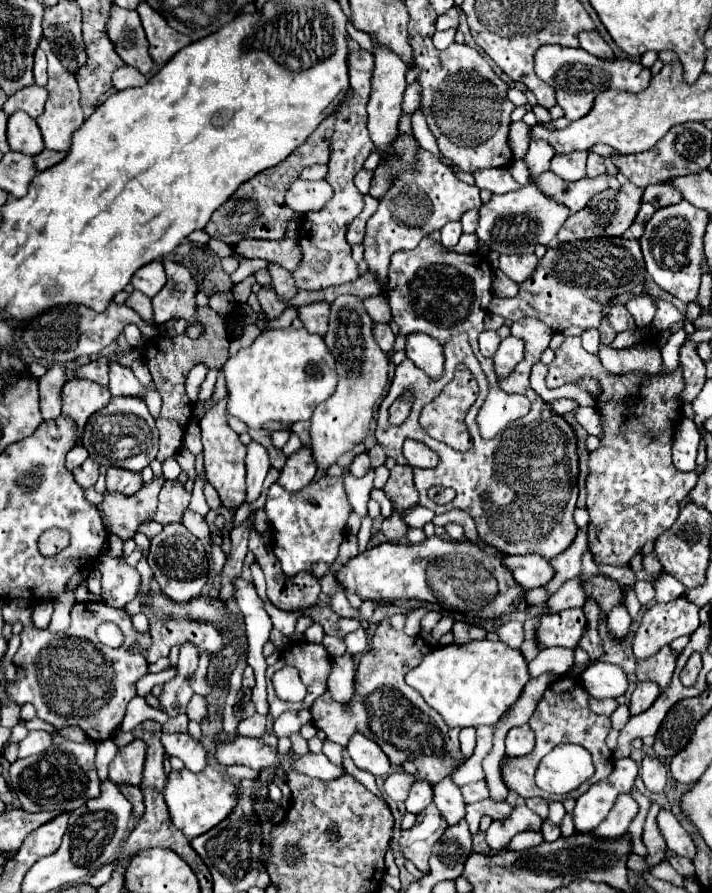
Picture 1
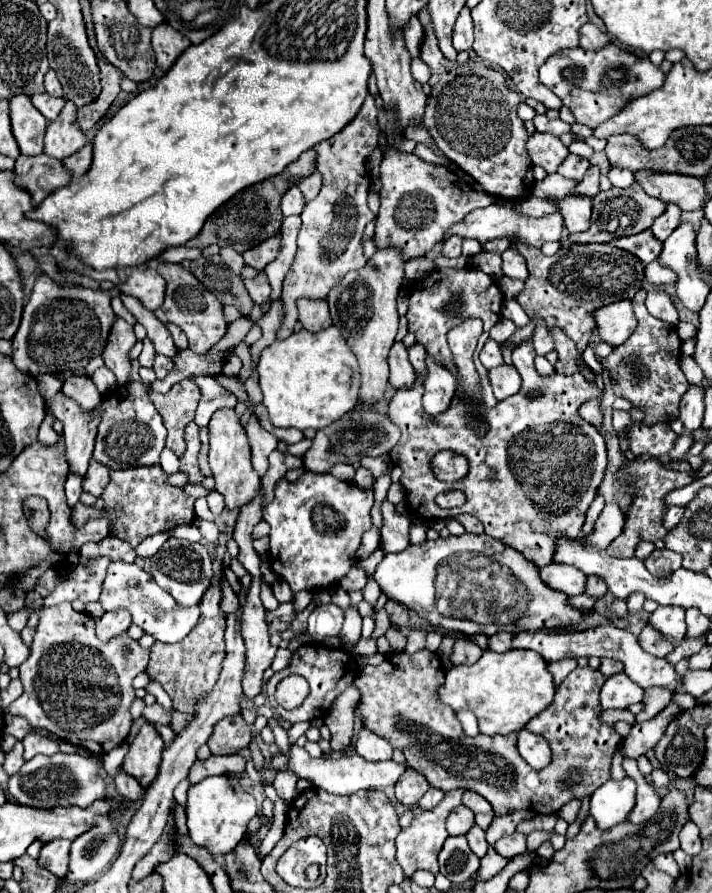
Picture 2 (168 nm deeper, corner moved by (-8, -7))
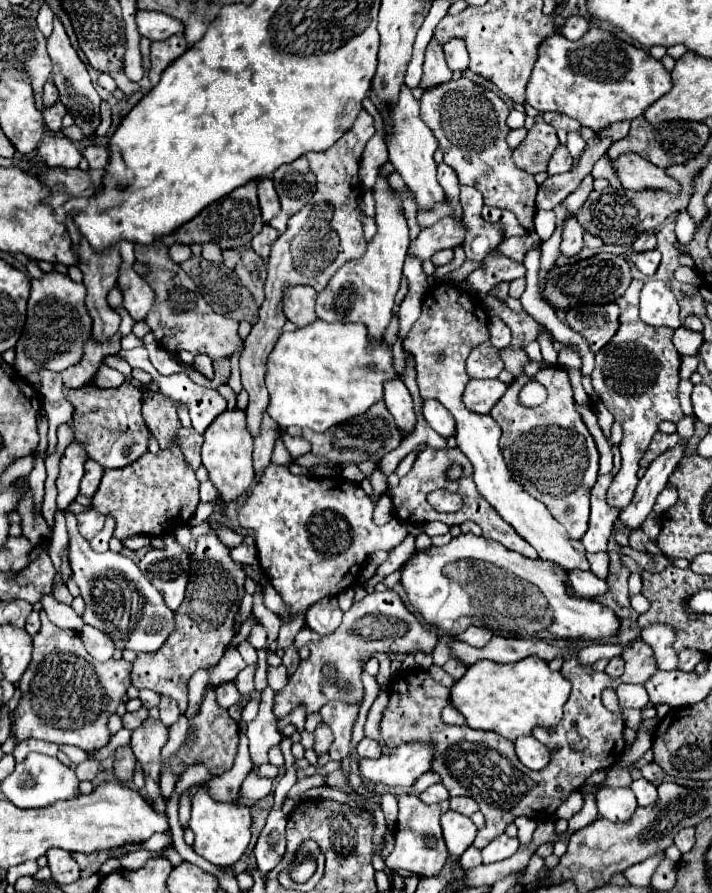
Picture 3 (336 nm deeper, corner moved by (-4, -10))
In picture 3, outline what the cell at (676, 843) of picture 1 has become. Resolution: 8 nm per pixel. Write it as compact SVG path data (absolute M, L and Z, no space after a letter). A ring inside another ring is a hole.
M682 828L682 830L676 834L674 844L678 846L680 852L688 852L688 850L694 846L694 828Z

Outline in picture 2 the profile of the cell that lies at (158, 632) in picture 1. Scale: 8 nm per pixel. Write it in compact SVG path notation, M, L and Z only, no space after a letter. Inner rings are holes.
M218 579L208 587L206 593L212 593L212 599L204 599L204 611L190 635L186 639L168 645L168 643L154 643L150 647L150 663L146 673L154 679L160 681L166 693L172 697L172 705L176 711L182 713L192 713L194 707L198 705L198 699L206 697L214 683L218 681L218 675L222 671L222 659L226 657L226 647L224 647L224 629L226 629L226 615L218 611L220 603L220 585Z

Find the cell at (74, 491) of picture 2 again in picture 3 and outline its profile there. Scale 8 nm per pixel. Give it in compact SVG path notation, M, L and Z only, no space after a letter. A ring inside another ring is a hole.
M66 514L66 522L70 534L70 566L74 572L74 582L78 584L86 602L82 620L88 626L106 632L118 650L158 650L174 630L174 612L164 604L158 590L142 576L134 560L112 550L94 552L88 540L80 536L76 516Z

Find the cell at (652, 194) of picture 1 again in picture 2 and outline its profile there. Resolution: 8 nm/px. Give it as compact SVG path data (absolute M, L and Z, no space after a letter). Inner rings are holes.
M672 203L666 205L666 211L650 227L652 233L654 233L654 237L660 239L660 241L664 241L670 235L670 231L674 231L674 227L680 225L680 215L682 215L682 209L676 203L674 205Z

